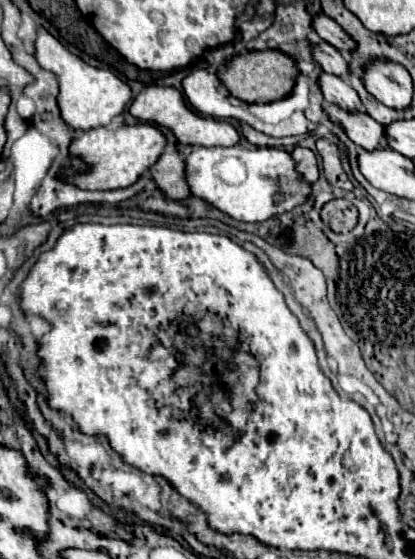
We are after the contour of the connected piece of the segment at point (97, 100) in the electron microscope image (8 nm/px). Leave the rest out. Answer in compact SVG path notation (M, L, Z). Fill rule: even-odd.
M42 26L36 34L36 50L34 56L38 64L58 76L60 82L60 94L58 94L58 106L62 112L62 118L70 128L76 130L90 130L96 126L108 126L110 120L124 112L128 100L132 98L130 86L120 80L116 74L104 68L94 68L86 64L82 58L74 56L70 50L66 50L48 30Z

